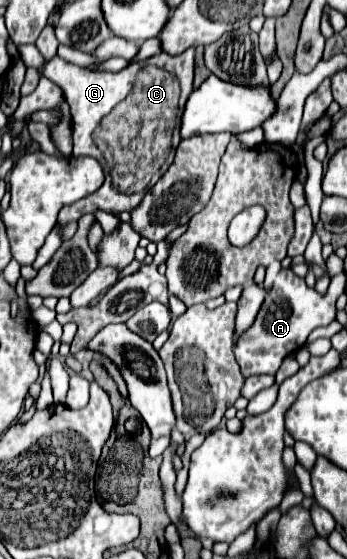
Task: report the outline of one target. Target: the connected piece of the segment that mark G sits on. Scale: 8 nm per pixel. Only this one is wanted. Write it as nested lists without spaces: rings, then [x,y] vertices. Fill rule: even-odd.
[[[32,43],[18,45],[18,53],[20,53],[20,59],[24,61],[26,67],[42,69],[44,77],[48,77],[50,81],[54,81],[56,85],[62,87],[64,99],[70,105],[70,115],[72,115],[72,141],[74,141],[72,155],[78,157],[78,155],[96,153],[96,157],[100,157],[100,151],[98,151],[98,147],[94,147],[94,141],[92,141],[94,127],[100,123],[100,119],[104,115],[108,115],[130,93],[130,87],[132,87],[138,71],[149,61],[131,61],[128,67],[124,67],[124,69],[116,71],[116,73],[92,73],[92,71],[88,71],[84,67],[66,63],[66,61],[62,61],[58,57],[50,59],[50,63],[42,63],[42,55],[38,55],[38,49]]]

